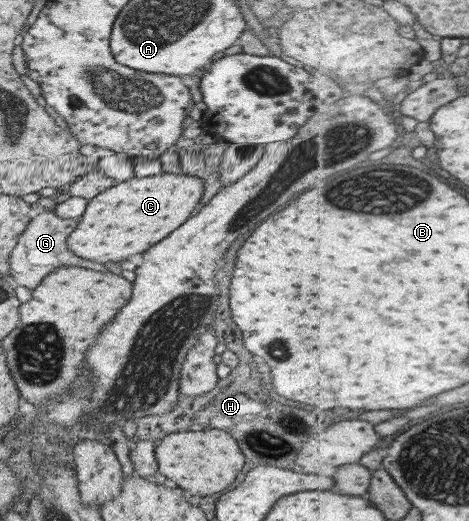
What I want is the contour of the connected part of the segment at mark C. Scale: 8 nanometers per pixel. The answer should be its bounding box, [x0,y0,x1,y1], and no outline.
[67,173,202,264]

